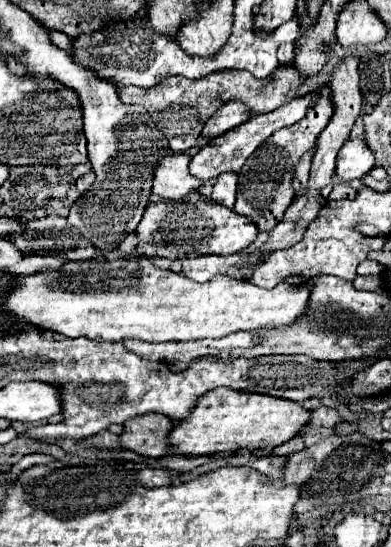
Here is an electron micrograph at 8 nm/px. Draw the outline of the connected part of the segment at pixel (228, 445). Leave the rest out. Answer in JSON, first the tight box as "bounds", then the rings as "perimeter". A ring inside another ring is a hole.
{"bounds":[168,387,310,455],"perimeter":[[[218,387],[198,399],[194,413],[186,421],[176,423],[168,435],[168,441],[170,445],[178,447],[180,453],[188,455],[218,455],[240,449],[258,451],[262,447],[274,449],[290,441],[308,421],[310,411],[296,401]]]}

